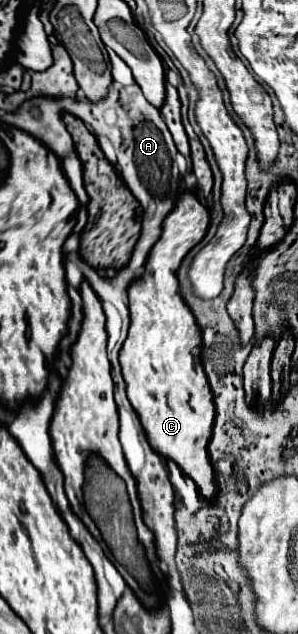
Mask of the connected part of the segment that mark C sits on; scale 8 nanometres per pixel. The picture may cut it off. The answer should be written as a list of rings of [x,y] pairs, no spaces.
[[[185,192],[175,212],[165,218],[163,234],[153,246],[145,274],[129,286],[131,326],[121,348],[119,362],[127,382],[127,396],[141,420],[149,446],[165,460],[175,462],[189,476],[199,494],[213,502],[217,482],[207,444],[215,420],[215,404],[201,364],[201,332],[191,308],[179,296],[177,270],[187,252],[203,240],[209,228],[209,212],[195,194]]]

